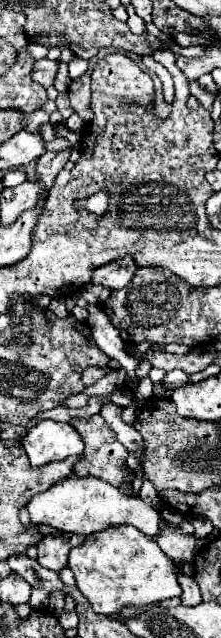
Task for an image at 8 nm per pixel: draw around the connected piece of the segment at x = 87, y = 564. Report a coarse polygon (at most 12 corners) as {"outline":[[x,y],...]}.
{"outline":[[129,525],[85,537],[69,569],[93,611],[181,595],[175,563]]}

